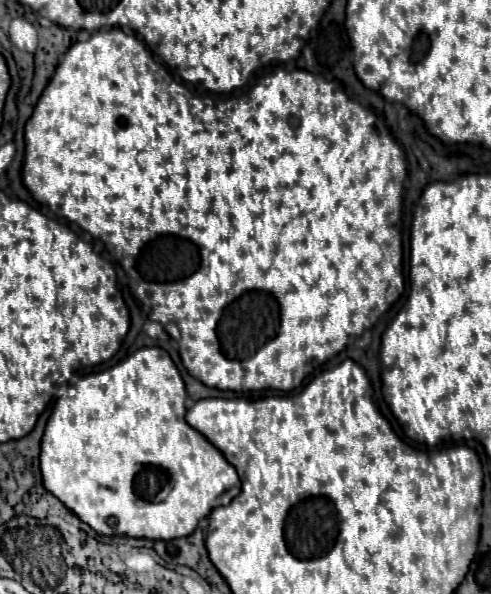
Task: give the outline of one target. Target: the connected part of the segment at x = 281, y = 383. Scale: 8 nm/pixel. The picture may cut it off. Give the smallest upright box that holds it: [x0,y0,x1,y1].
[22,27,406,393]

